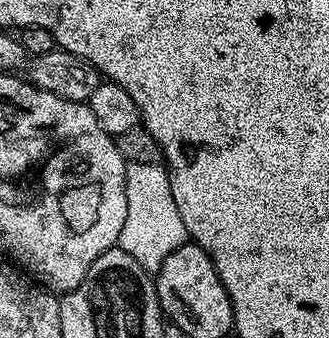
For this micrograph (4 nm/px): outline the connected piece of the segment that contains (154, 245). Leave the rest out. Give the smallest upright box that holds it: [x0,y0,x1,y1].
[116,163,189,273]

